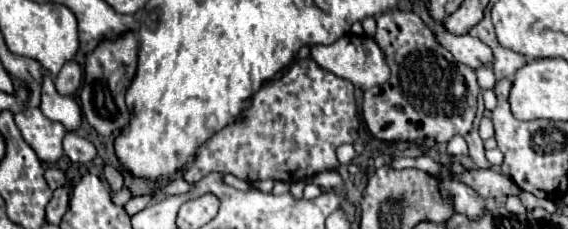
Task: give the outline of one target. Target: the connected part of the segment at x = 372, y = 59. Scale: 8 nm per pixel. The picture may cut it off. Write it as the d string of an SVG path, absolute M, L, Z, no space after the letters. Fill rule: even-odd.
M345 34L345 36L341 36L341 38L339 38L337 42L333 42L333 44L313 46L313 48L311 48L311 56L313 56L313 60L315 60L321 68L333 72L333 74L339 76L339 78L349 80L353 86L357 86L357 88L361 88L361 90L369 90L369 88L373 88L373 86L383 84L383 82L389 80L389 66L387 66L387 62L385 62L385 56L383 56L381 48L377 46L377 42L375 42L373 38L369 38L369 36L365 36L365 34L363 34L363 36Z

